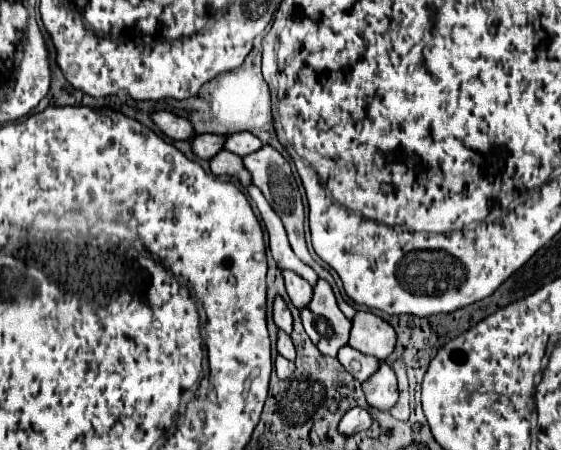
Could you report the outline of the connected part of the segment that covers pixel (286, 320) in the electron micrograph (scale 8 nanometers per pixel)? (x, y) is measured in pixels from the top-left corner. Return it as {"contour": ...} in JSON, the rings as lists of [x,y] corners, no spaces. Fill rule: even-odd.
{"contour":[[[277,295],[275,301],[273,301],[273,321],[275,321],[275,325],[277,325],[281,331],[291,333],[291,329],[293,329],[293,319],[291,319],[291,313],[289,313],[285,301],[283,301],[279,295]]]}

